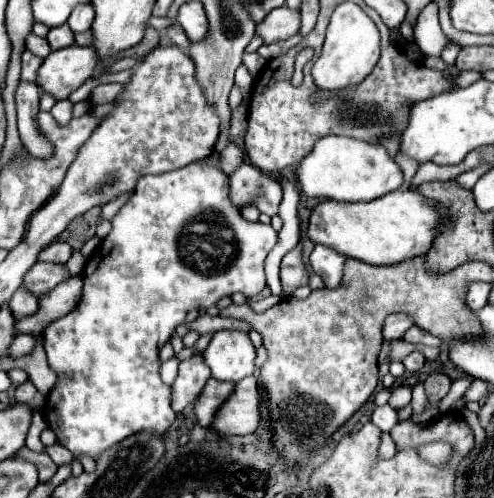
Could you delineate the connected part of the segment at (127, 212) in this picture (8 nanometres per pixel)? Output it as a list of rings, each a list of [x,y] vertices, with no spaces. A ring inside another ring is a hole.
[[[186,165],[182,169],[176,171],[168,171],[162,175],[146,175],[142,179],[138,179],[138,185],[132,193],[132,197],[124,203],[124,207],[114,215],[112,219],[112,231],[108,233],[108,237],[104,237],[104,241],[98,245],[98,249],[92,253],[92,257],[88,259],[86,267],[84,267],[84,291],[82,291],[82,299],[80,303],[64,317],[56,319],[54,323],[50,323],[44,331],[44,349],[48,355],[48,365],[50,369],[56,373],[56,383],[52,387],[52,391],[48,393],[46,405],[42,409],[42,415],[48,421],[48,427],[54,431],[56,439],[60,445],[64,445],[66,449],[70,449],[76,455],[86,453],[92,459],[96,459],[106,447],[112,447],[114,443],[120,443],[122,439],[126,439],[128,435],[134,435],[142,429],[152,429],[154,435],[158,433],[166,433],[168,427],[174,423],[176,413],[170,407],[170,397],[172,397],[172,387],[166,385],[160,377],[160,347],[172,337],[174,329],[184,323],[186,313],[190,309],[206,309],[216,305],[216,301],[224,295],[232,295],[236,291],[244,293],[246,297],[254,297],[258,295],[264,285],[264,259],[270,253],[270,249],[276,243],[276,231],[272,229],[272,225],[264,225],[264,223],[246,223],[240,215],[238,209],[232,207],[230,199],[228,199],[228,177],[214,169],[214,167],[202,167],[202,165]]]

